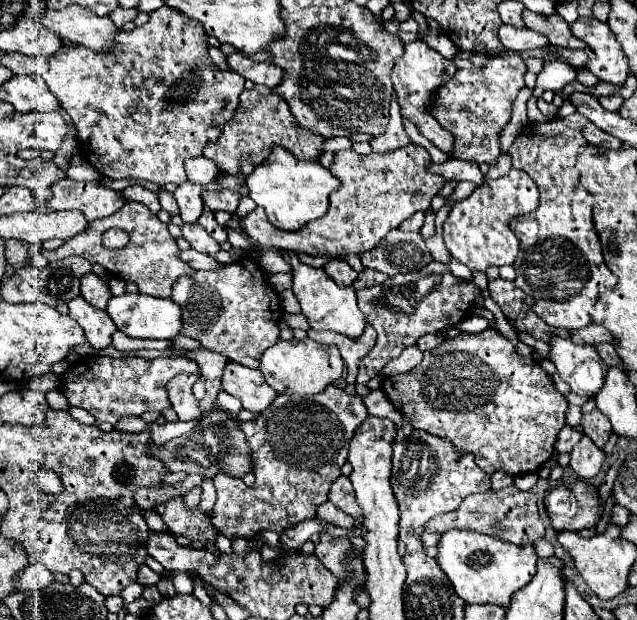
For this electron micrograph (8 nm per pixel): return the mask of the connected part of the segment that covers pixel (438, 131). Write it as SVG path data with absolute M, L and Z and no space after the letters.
M418 39L414 43L408 43L404 47L404 55L400 59L396 59L394 69L392 69L392 83L398 95L398 103L400 103L400 113L404 119L412 121L418 131L432 143L436 145L440 151L444 153L452 153L452 135L450 131L446 131L430 113L430 105L436 103L436 91L448 83L448 79L452 79L452 75L456 73L456 65L450 59L444 59L438 51L434 51L426 41Z

